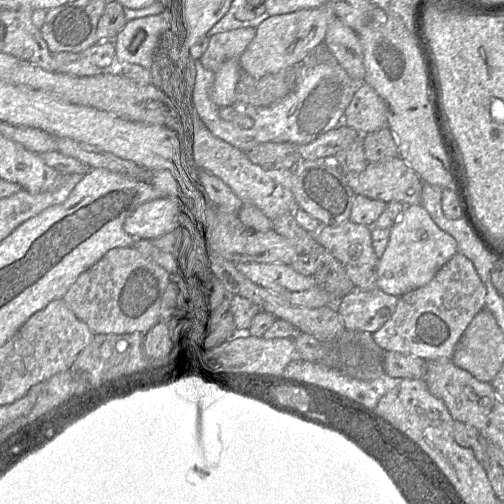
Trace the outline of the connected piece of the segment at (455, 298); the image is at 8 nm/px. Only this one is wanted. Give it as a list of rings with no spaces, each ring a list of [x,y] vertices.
[[[456,253],[436,273],[427,285],[411,290],[398,298],[391,317],[372,335],[386,352],[397,352],[423,358],[427,361],[451,360],[463,332],[474,316],[485,308],[486,286],[471,260]]]

